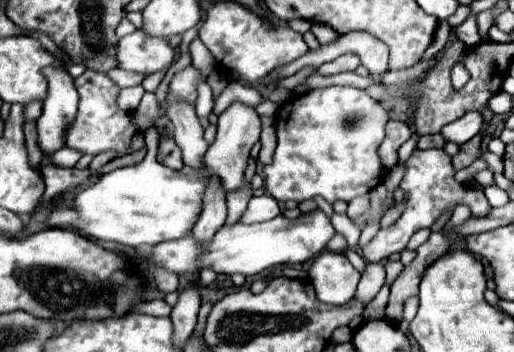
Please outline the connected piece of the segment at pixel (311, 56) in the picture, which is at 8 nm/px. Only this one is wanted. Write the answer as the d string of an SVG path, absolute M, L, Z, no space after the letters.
M351 32L351 34L343 34L339 36L339 40L327 44L327 46L321 46L317 52L307 52L305 56L297 58L295 62L287 64L287 66L281 66L277 68L275 72L271 72L267 78L265 78L265 86L277 76L277 78L285 78L285 76L291 76L295 74L297 70L301 70L303 66L315 66L319 68L323 62L331 62L335 60L337 56L341 54L347 54L347 52L353 52L361 58L361 64L373 74L373 76L383 76L387 70L389 70L389 48L387 44L383 44L381 40L375 40L371 34L367 32Z

